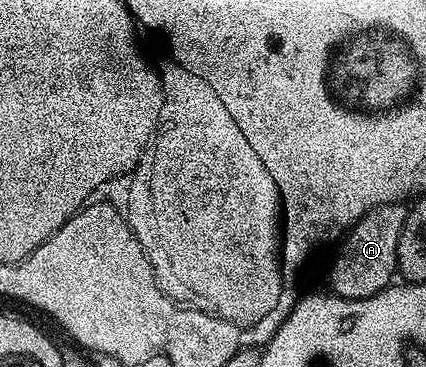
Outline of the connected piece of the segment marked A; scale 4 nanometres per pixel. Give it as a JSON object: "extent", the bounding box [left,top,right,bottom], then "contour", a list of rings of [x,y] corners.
{"extent":[329,204,406,300],"contour":[[[401,204],[376,206],[354,222],[353,227],[340,239],[341,247],[329,266],[329,286],[341,298],[359,300],[375,296],[394,281],[397,274],[397,249],[399,232],[403,232],[406,207]]]}

